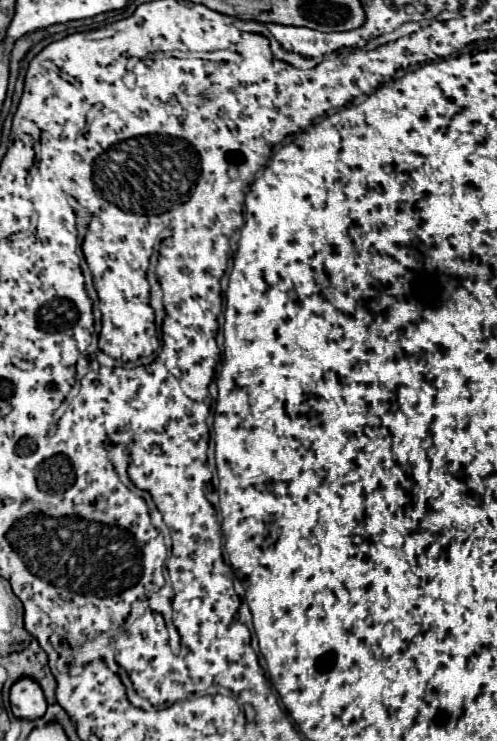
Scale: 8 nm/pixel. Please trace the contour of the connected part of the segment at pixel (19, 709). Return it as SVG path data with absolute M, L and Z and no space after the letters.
M24 677L12 685L10 705L12 705L14 717L26 719L26 721L42 719L46 713L46 699L44 699L42 689L36 681L32 681L28 677Z

